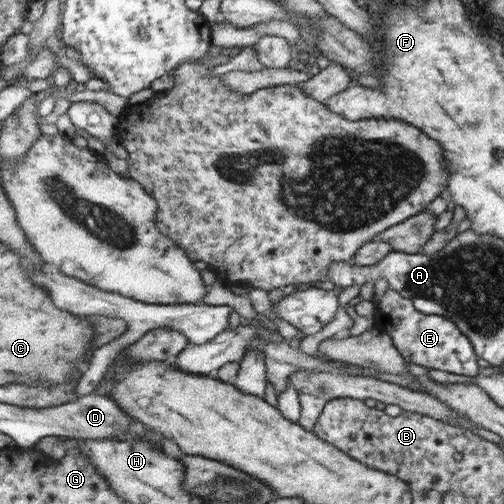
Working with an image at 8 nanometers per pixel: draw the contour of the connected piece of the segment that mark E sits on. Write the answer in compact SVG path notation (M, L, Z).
M387 288L375 304L373 327L385 332L392 341L393 347L402 356L405 363L419 364L427 369L443 370L451 374L477 375L477 364L473 354L473 344L458 330L457 324L450 319L431 314L422 314L413 306L413 300L397 295Z

